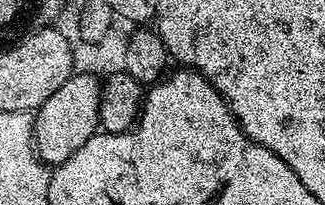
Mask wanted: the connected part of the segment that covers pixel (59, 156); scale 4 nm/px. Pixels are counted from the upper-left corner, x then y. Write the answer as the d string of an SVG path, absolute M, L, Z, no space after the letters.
M72 73L70 78L34 111L35 152L48 167L60 166L85 140L89 140L100 129L99 91L101 82L94 74Z

